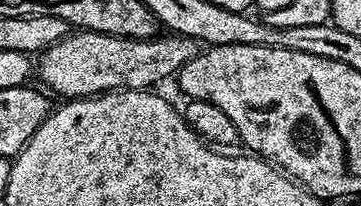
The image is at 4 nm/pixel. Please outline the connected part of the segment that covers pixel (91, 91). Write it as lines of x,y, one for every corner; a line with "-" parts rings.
95,30
67,33
36,58
36,74
66,100
92,98
116,90
150,90
165,78
173,79
188,60
200,53
200,43
181,36
121,38

